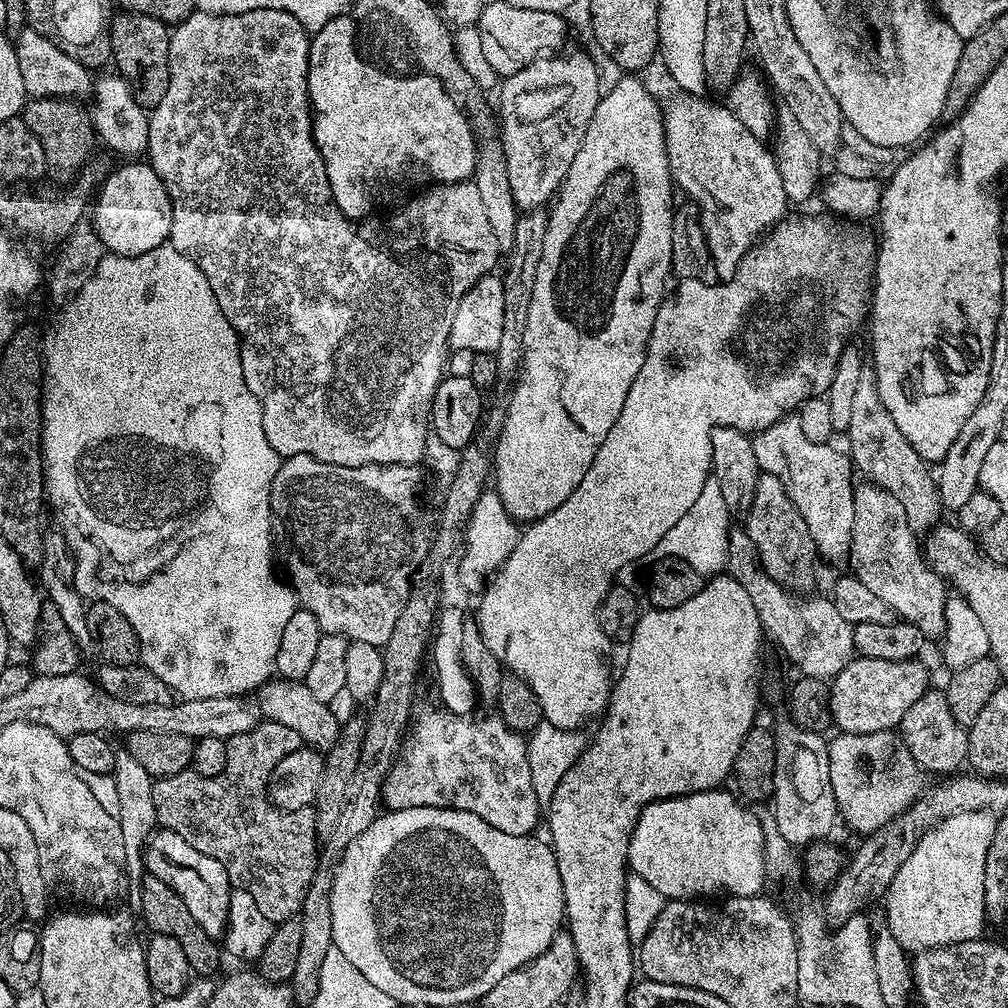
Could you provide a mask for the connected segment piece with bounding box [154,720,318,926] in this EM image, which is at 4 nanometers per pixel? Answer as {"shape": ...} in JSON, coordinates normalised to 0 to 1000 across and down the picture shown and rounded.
{"shape":[[[262,714],[244,724],[244,728],[230,730],[225,736],[224,764],[220,764],[220,768],[201,770],[188,764],[172,770],[161,770],[154,775],[155,813],[166,824],[177,827],[177,831],[185,831],[185,835],[188,835],[192,843],[200,843],[200,847],[216,851],[216,855],[220,855],[226,862],[226,874],[231,881],[244,883],[244,887],[248,887],[248,891],[256,895],[256,903],[260,903],[261,909],[273,919],[281,913],[297,910],[301,892],[308,882],[314,859],[313,805],[301,802],[285,806],[273,802],[266,792],[266,774],[270,771],[272,760],[276,760],[276,756],[280,756],[284,748],[292,748],[292,744],[300,740],[300,735],[296,724],[288,724],[288,720],[280,720],[271,714]]]}

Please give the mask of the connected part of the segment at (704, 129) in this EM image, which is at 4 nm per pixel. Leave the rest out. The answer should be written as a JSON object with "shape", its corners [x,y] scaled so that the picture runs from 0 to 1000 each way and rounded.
{"shape":[[[671,95],[664,107],[658,108],[661,153],[667,174],[667,182],[680,190],[682,197],[694,206],[694,218],[700,228],[700,240],[708,256],[711,275],[715,279],[730,274],[736,256],[746,243],[763,228],[779,217],[783,209],[784,192],[776,185],[776,173],[772,173],[769,154],[758,148],[759,140],[744,133],[726,108],[717,102],[705,103],[694,95]]]}

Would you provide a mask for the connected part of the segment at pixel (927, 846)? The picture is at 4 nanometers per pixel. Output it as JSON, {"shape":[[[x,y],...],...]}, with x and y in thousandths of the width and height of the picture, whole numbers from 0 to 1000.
{"shape":[[[951,806],[946,808],[940,813],[935,813],[928,821],[921,822],[912,835],[909,836],[909,842],[905,845],[905,852],[898,855],[891,867],[887,871],[885,880],[881,882],[881,888],[876,890],[875,898],[881,904],[881,921],[880,924],[902,946],[916,944],[919,940],[938,940],[950,935],[962,935],[971,933],[977,928],[976,917],[978,918],[978,906],[976,903],[976,868],[978,867],[978,847],[982,843],[982,835],[986,831],[989,811],[983,806]]]}

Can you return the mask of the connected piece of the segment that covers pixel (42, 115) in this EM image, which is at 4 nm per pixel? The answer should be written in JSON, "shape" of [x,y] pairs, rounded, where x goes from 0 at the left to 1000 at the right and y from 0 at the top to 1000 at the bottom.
{"shape":[[[41,95],[32,97],[25,102],[22,108],[22,118],[26,125],[42,141],[44,161],[49,172],[56,175],[71,177],[79,168],[92,158],[91,139],[93,143],[93,128],[91,117],[86,106],[82,102],[63,95]]]}

